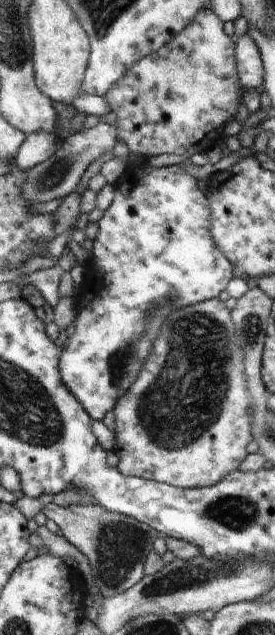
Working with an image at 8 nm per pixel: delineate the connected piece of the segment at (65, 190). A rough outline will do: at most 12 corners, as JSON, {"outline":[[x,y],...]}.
{"outline":[[117,128],[79,130],[28,171],[35,204],[66,198],[89,165],[113,150]]}

